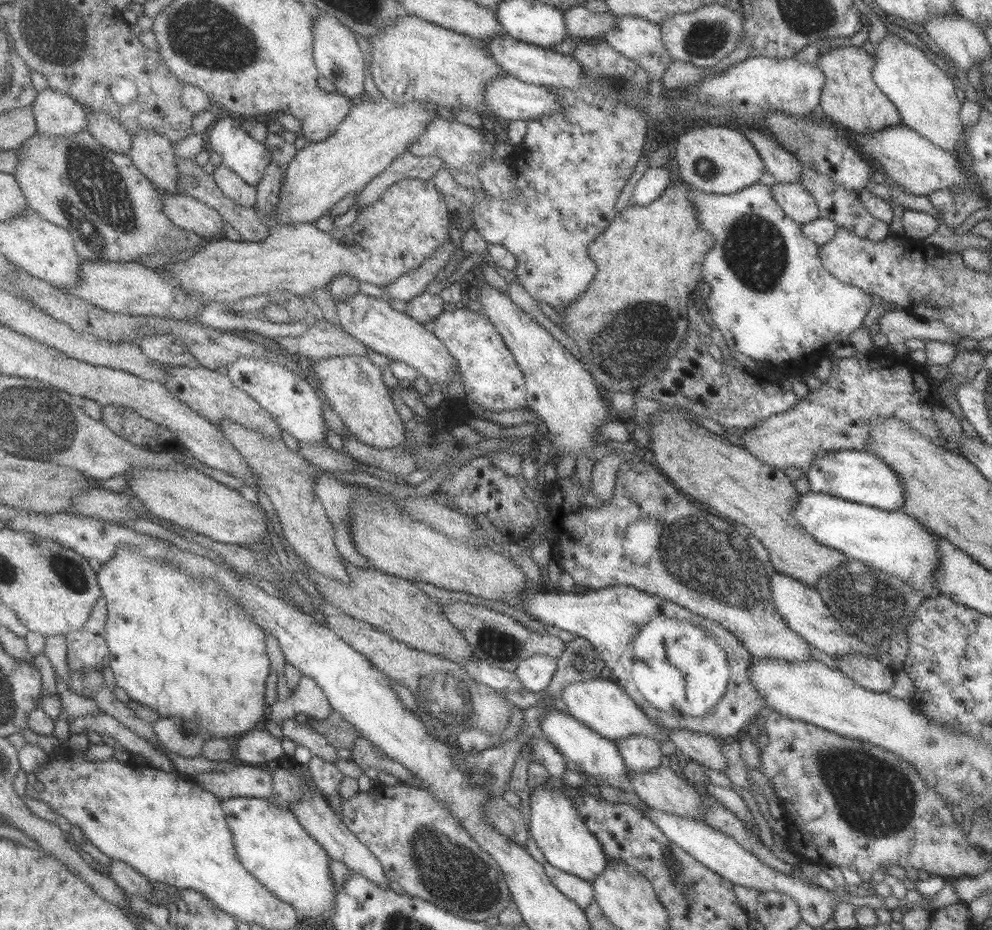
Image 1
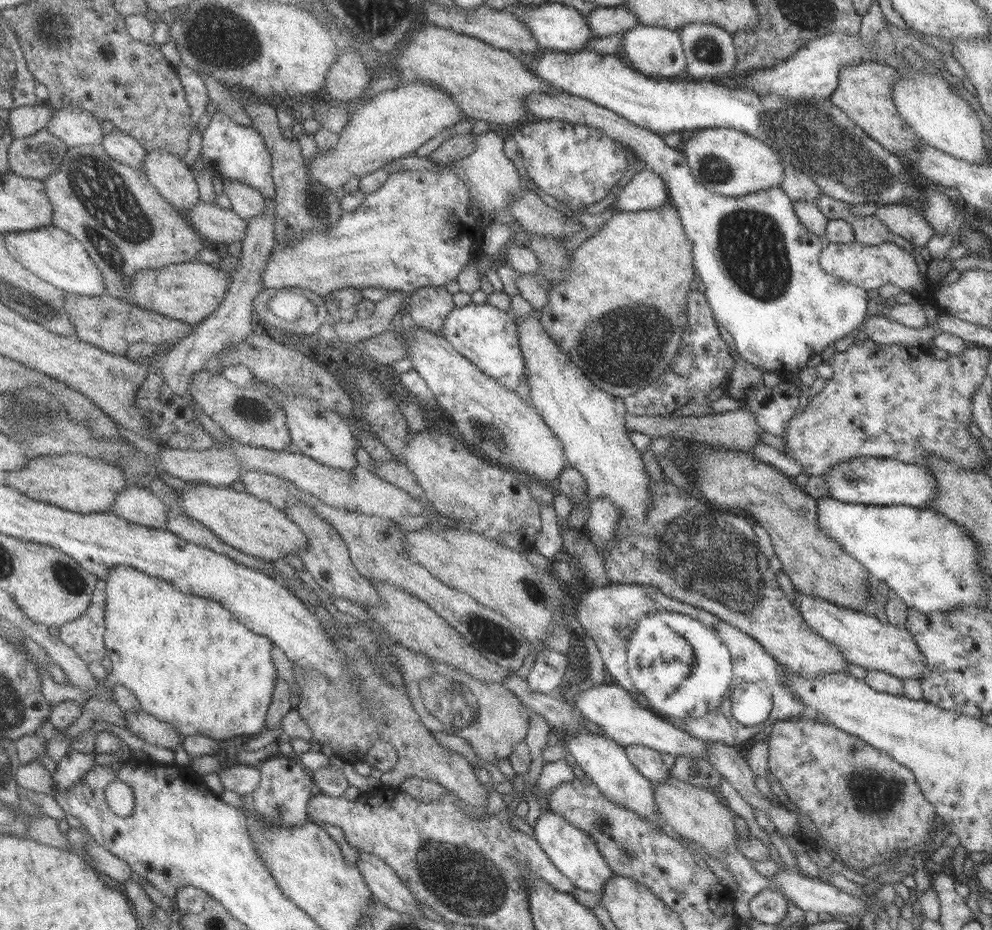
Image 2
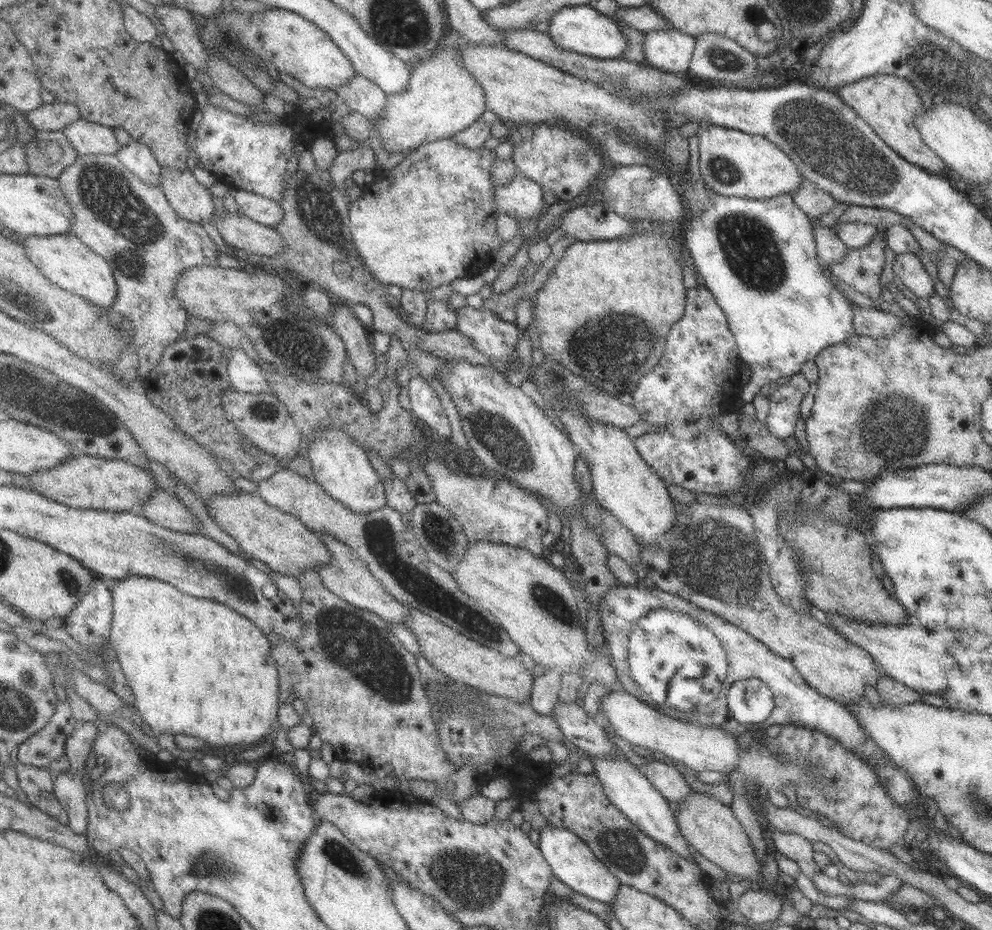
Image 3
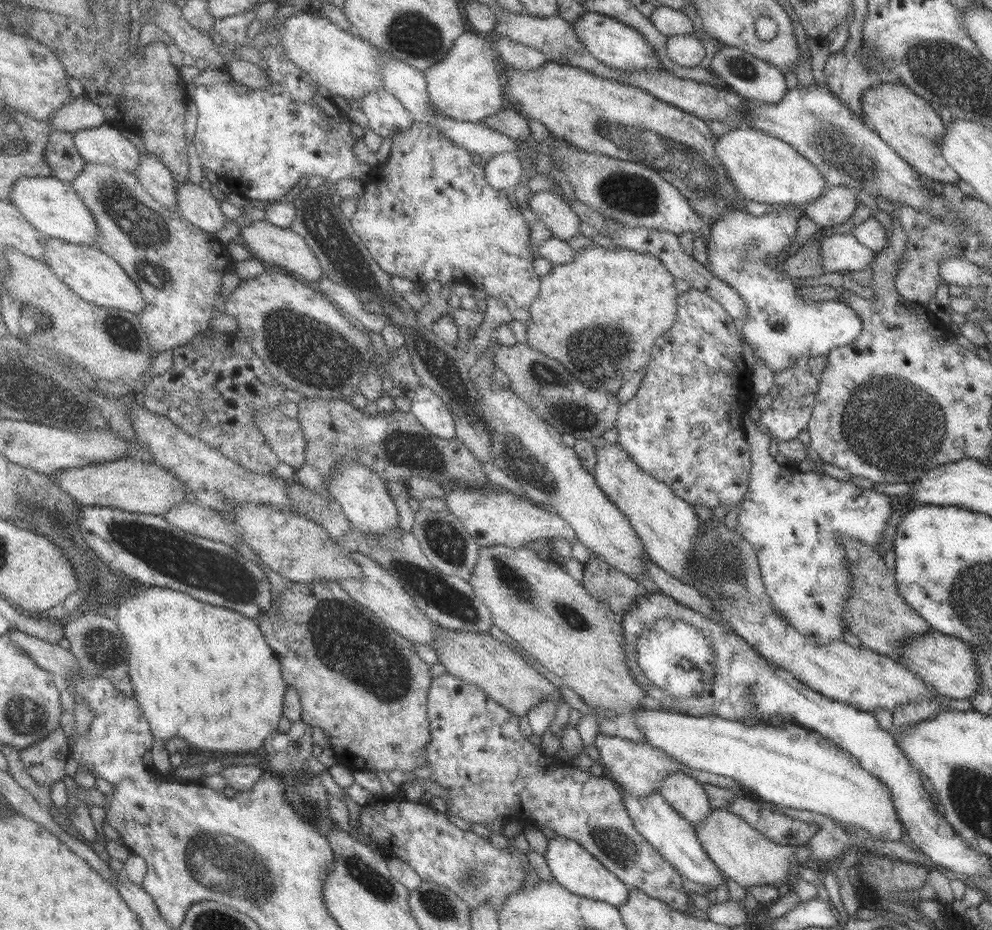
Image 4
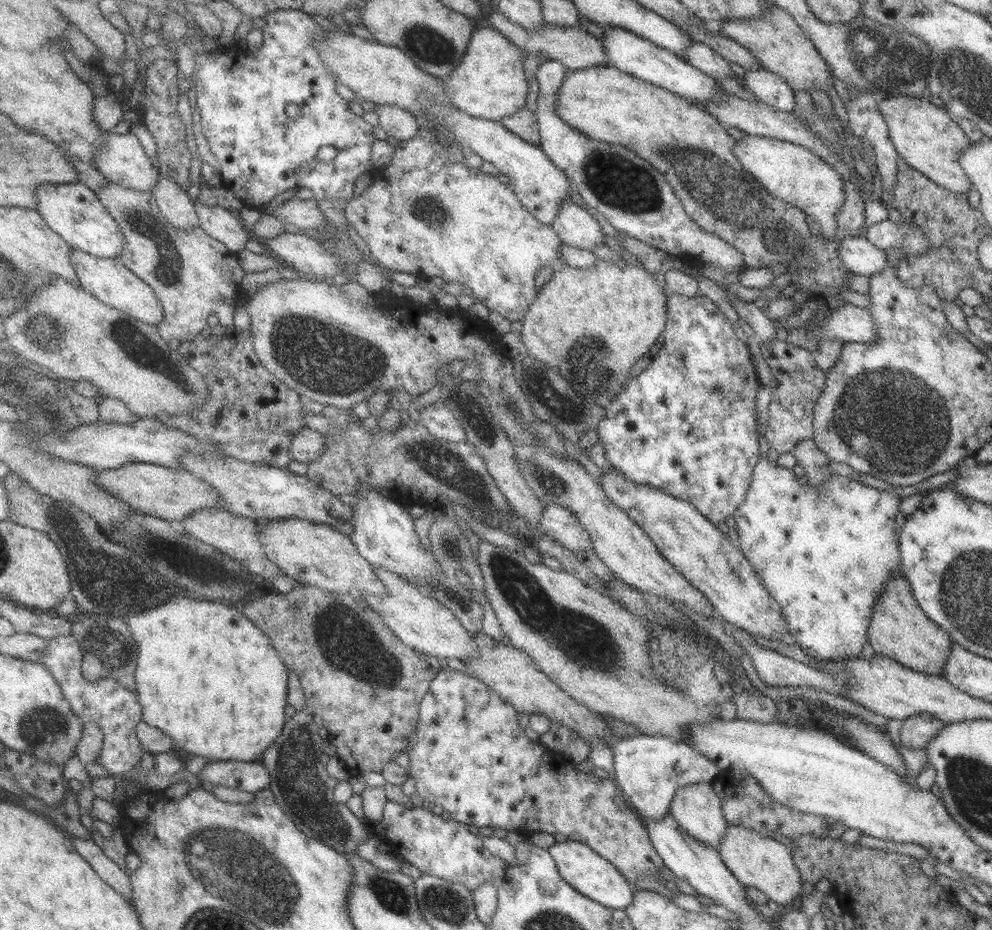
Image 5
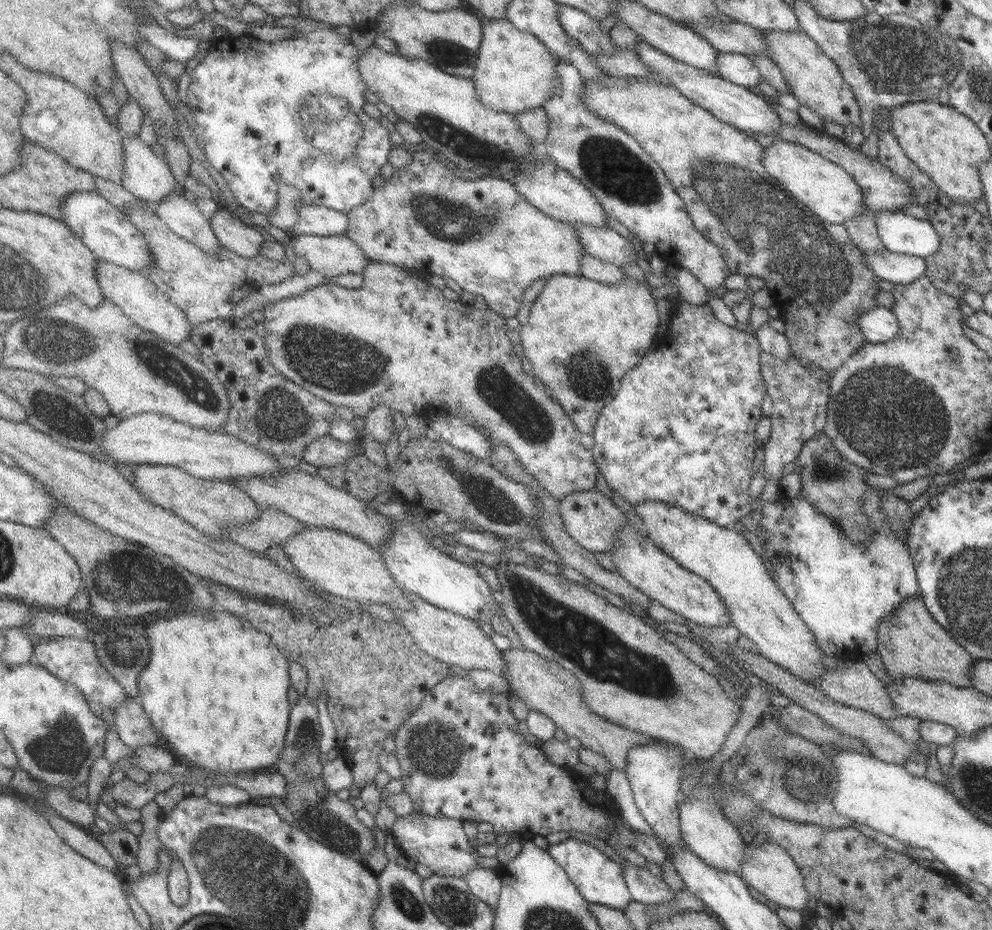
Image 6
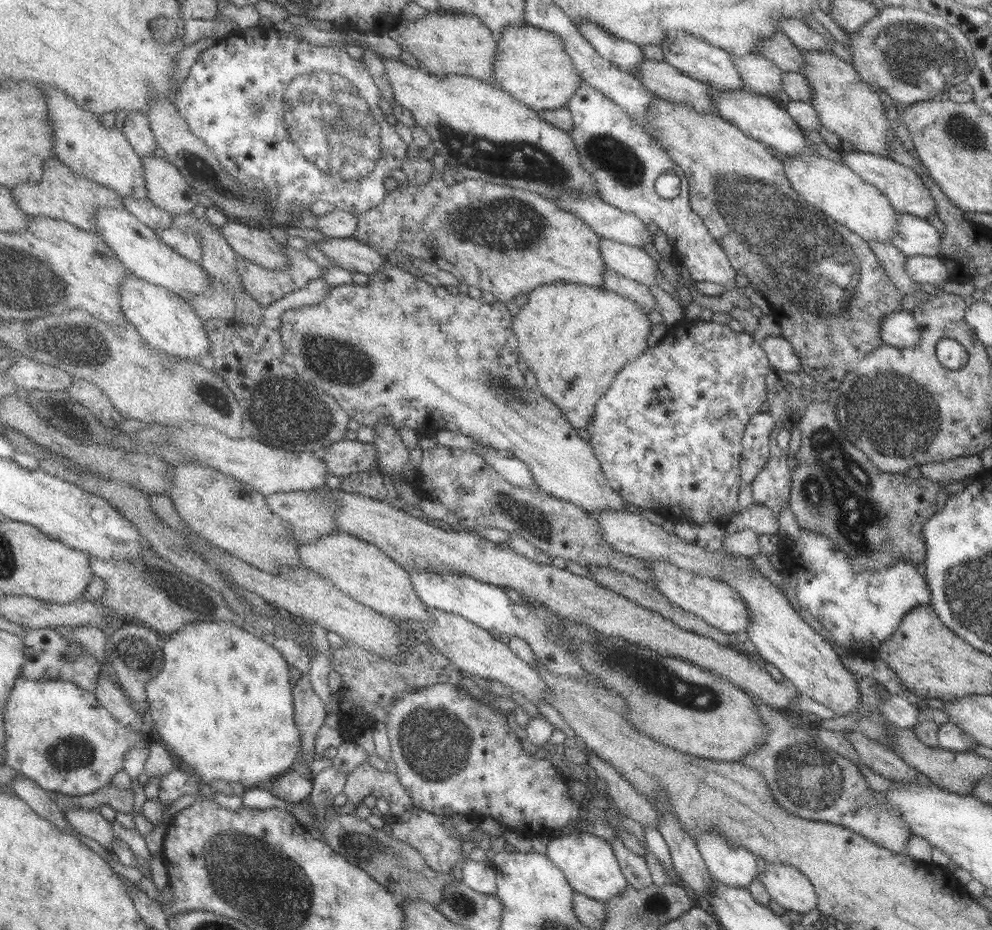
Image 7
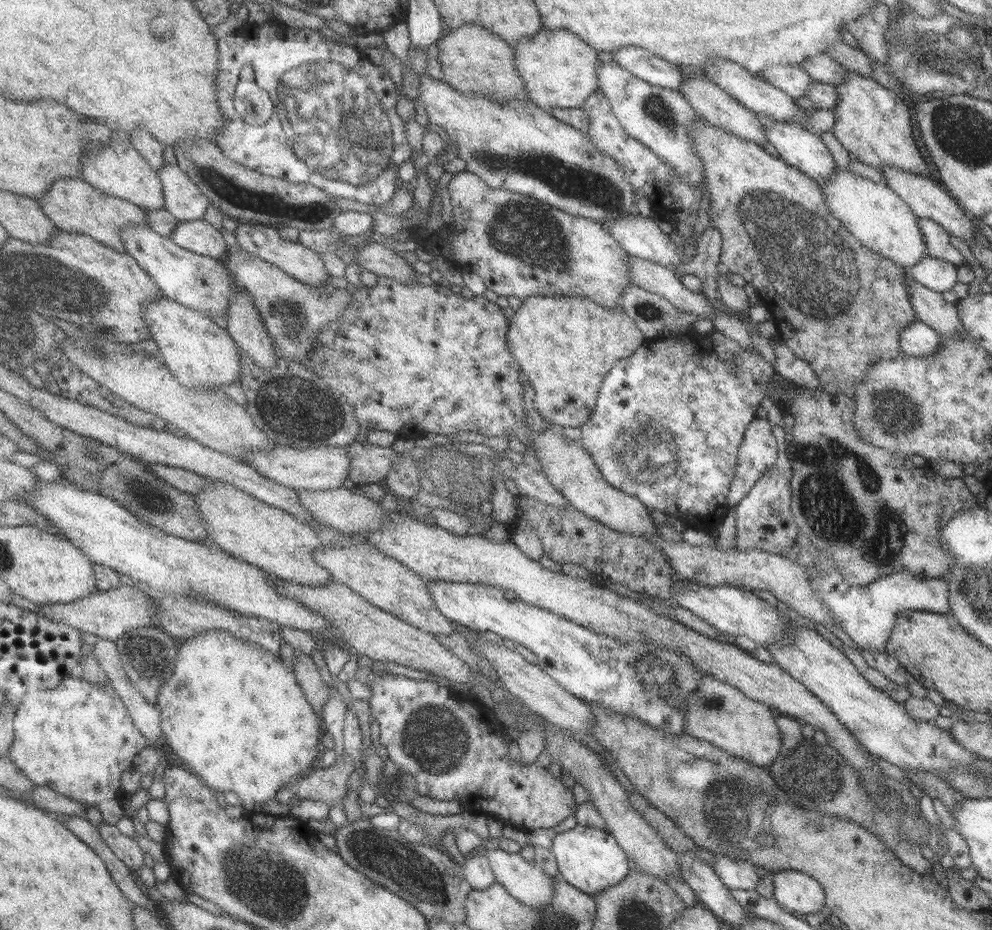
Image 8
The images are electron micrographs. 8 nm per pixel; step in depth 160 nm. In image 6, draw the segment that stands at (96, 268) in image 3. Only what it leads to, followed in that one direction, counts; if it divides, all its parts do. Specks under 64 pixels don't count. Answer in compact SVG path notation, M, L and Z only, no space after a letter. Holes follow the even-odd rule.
M100 261L97 266L97 277L102 289L104 289L104 297L107 301L122 307L126 315L130 316L142 328L177 345L184 340L192 340L196 329L188 321L186 312L174 304L174 301L158 285L154 284L148 275L119 264Z

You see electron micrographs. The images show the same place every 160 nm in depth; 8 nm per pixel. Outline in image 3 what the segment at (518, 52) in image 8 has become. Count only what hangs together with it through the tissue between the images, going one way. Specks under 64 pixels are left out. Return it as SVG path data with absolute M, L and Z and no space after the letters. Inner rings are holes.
M460 41L437 53L436 57L416 65L408 88L400 94L387 94L379 119L372 123L386 152L400 153L418 148L427 142L453 137L480 120L487 110L484 91L475 78L461 65Z

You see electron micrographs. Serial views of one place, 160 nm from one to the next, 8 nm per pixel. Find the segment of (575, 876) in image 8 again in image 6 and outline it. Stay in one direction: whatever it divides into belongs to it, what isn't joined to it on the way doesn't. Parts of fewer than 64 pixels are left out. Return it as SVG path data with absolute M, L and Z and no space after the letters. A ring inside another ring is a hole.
M568 838L559 844L550 845L547 852L567 872L569 879L588 903L619 910L630 905L632 898L625 881L623 866L602 854L598 848Z

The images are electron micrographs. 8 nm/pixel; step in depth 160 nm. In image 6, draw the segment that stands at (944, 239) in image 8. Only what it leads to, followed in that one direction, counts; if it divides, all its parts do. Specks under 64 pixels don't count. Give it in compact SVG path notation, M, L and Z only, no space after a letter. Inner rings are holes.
M881 211L877 213L876 226L883 246L890 252L919 256L924 259L939 252L940 235L928 219L918 219L903 211Z

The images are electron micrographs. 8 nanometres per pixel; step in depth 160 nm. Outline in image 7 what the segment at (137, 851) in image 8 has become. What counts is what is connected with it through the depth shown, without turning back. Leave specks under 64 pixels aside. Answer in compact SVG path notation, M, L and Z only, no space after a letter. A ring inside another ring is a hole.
M72 808L68 813L73 827L82 835L97 841L102 847L113 852L115 840L120 837L114 831L114 825L106 816L102 816L99 810L88 808Z

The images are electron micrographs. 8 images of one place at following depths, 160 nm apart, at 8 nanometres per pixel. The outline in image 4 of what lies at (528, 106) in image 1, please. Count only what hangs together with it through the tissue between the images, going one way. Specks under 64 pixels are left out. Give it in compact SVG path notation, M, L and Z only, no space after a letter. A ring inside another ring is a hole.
M793 205L761 216L755 216L742 207L728 206L719 219L710 223L711 233L707 240L710 272L730 285L746 303L748 318L738 321L739 335L744 336L744 340L773 373L788 369L796 363L798 357L806 357L808 360L818 356L827 357L832 349L853 343L863 330L863 322L852 307L837 301L804 302L798 296L800 287L794 284L794 279L782 274L781 268L778 267L780 262L767 261L771 254L782 252L783 248L793 242L798 230L798 220L802 216L802 211Z

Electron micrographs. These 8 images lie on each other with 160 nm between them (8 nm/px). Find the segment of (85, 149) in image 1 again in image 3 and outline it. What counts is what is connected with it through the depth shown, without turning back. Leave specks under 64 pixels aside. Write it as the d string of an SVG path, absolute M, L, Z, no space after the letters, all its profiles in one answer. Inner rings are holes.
M80 154L78 160L59 179L74 209L72 233L86 241L86 244L113 265L120 287L116 310L136 324L135 344L140 354L139 374L148 378L161 366L166 350L184 339L186 328L189 328L193 317L176 297L181 276L197 266L218 266L220 246L202 224L188 220L173 207L163 187L148 184L141 176L132 172L117 154Z

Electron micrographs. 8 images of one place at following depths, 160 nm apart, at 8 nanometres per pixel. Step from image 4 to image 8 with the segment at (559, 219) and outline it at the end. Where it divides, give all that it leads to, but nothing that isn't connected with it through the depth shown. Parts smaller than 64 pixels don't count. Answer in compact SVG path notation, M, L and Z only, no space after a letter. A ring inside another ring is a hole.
M630 256L629 276L634 285L647 292L658 294L676 309L698 316L698 319L712 320L712 314L717 310L714 302L710 302L703 293L690 291L675 272L663 264Z

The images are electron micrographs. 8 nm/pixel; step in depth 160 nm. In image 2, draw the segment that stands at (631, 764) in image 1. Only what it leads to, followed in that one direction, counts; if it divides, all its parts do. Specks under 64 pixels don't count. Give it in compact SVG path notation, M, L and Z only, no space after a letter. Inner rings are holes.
M633 744L625 746L625 753L630 763L639 769L640 775L652 783L666 782L672 775L671 770L662 761L662 753L653 748L643 744Z

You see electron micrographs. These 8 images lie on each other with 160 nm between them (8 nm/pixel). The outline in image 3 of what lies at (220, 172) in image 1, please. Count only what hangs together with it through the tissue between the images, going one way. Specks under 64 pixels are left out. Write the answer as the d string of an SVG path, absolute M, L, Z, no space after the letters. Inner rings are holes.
M240 187L232 188L230 194L236 197L240 205L240 212L250 218L266 226L278 227L282 222L283 210L280 201L241 189Z

